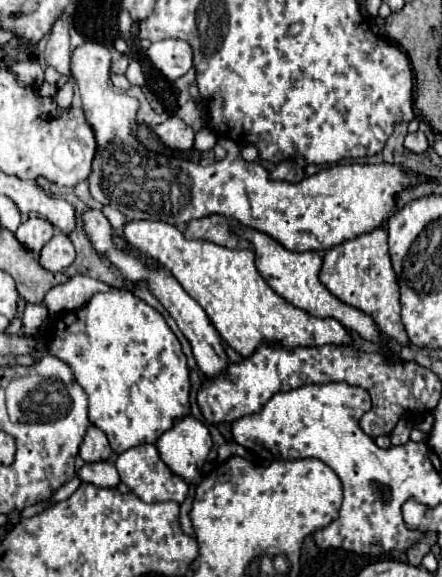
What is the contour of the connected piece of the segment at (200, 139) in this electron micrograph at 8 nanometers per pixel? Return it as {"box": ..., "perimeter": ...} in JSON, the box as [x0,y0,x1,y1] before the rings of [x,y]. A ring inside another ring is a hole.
{"box":[194,129,216,151],"perimeter":[[[198,129],[194,137],[194,149],[196,151],[210,151],[216,145],[216,135],[210,129]]]}

